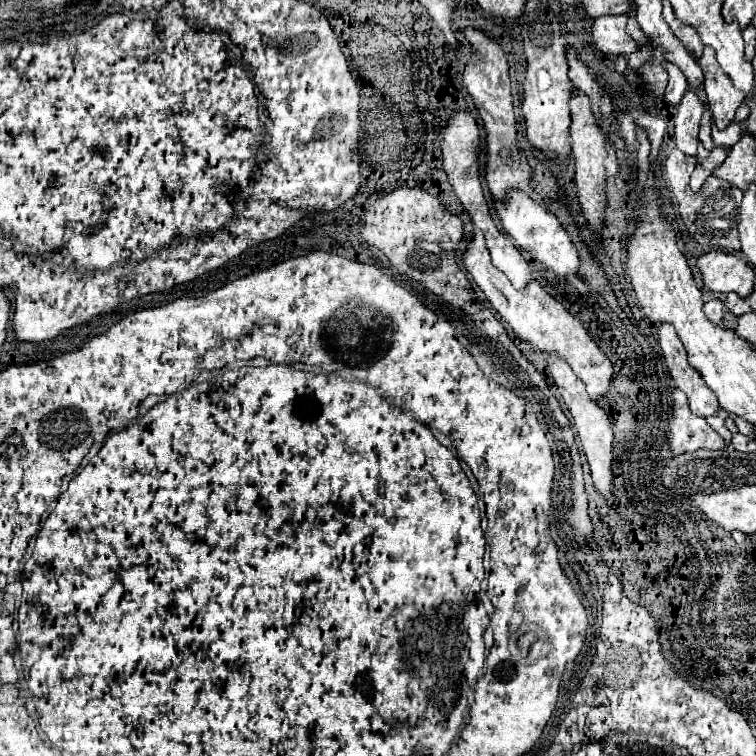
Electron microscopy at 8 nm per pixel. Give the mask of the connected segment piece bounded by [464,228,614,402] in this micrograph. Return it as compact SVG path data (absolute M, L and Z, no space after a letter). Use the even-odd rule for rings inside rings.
M474 228L474 240L464 254L464 266L472 274L478 288L486 294L492 308L510 324L510 328L518 338L534 344L548 356L550 354L562 356L576 372L576 376L584 380L586 392L594 402L602 400L608 394L608 390L614 386L614 366L608 360L608 356L596 346L596 342L588 336L580 320L576 320L558 300L554 300L548 292L544 292L544 288L538 282L528 284L524 290L516 290L506 278L506 274L494 268L490 252L486 252L484 236L478 228Z

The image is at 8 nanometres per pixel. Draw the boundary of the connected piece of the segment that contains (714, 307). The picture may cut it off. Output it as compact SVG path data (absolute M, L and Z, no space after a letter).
M710 300L704 304L704 314L712 324L722 324L724 318L724 304L720 300Z

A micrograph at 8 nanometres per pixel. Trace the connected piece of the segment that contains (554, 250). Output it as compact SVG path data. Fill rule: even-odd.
M518 190L518 192L510 192L508 198L504 202L496 200L496 212L502 220L502 226L506 230L506 234L510 234L516 242L518 248L526 250L530 254L532 260L544 264L546 268L554 270L558 276L580 276L580 254L574 246L574 242L570 240L568 232L564 230L564 226L558 222L558 218L550 212L546 212L544 208L540 208L526 192Z

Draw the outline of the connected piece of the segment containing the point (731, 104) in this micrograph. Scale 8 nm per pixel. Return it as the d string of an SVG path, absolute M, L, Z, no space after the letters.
M724 72L706 74L704 90L706 90L706 98L710 100L710 110L714 114L716 126L720 130L726 128L734 120L736 108L742 104L742 92L738 92L730 84L730 78Z

